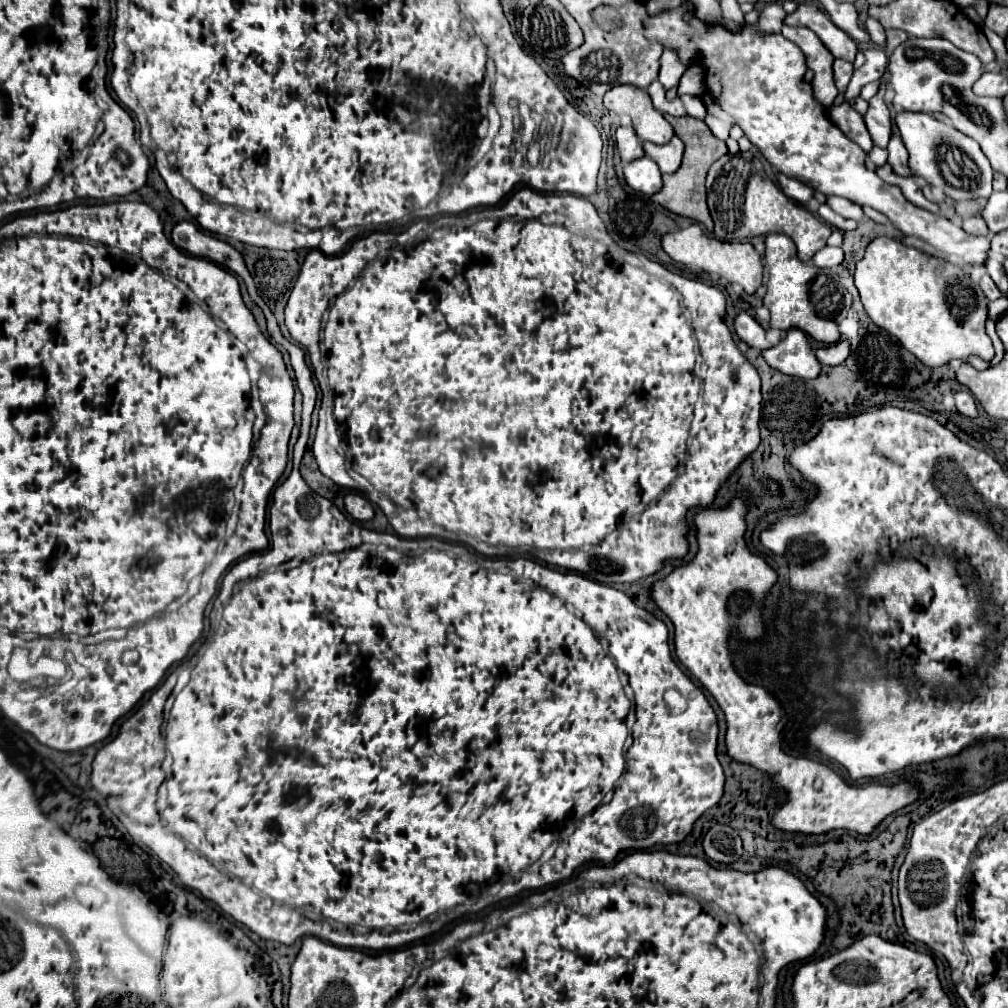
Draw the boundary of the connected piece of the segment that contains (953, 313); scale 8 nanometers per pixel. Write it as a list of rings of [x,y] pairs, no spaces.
[[[893,237],[873,239],[861,261],[855,265],[855,287],[859,289],[863,307],[871,321],[889,331],[899,343],[913,353],[927,367],[941,367],[951,359],[967,359],[971,355],[981,355],[983,359],[993,359],[993,345],[985,331],[987,319],[987,299],[983,291],[971,283],[961,267],[949,263],[937,253],[927,253],[915,247],[907,247],[903,241]]]

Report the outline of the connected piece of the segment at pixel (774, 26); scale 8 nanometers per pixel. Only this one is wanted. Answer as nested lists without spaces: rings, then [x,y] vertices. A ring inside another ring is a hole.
[[[771,3],[771,5],[765,5],[765,7],[763,7],[761,19],[759,19],[759,23],[757,23],[755,27],[761,29],[761,31],[765,31],[765,33],[771,33],[771,31],[779,33],[781,27],[785,25],[785,23],[783,23],[785,17],[787,17],[785,9],[783,9],[779,3]]]

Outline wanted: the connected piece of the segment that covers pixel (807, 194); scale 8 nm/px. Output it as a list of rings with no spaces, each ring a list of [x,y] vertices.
[[[779,175],[779,185],[783,189],[783,193],[787,193],[787,197],[799,201],[799,203],[807,203],[813,199],[815,195],[815,189],[809,187],[809,185],[803,185],[801,181],[797,179],[791,179],[791,177],[783,177]]]

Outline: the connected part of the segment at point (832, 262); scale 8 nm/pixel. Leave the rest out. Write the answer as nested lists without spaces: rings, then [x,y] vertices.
[[[823,247],[813,255],[813,263],[817,267],[837,267],[843,261],[843,249],[841,247]]]

